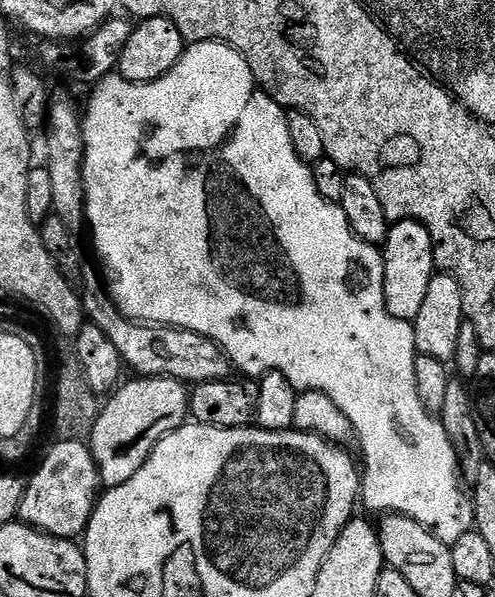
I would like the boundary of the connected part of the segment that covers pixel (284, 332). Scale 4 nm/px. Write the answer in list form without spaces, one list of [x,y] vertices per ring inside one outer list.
[[[192,43],[183,50],[180,61],[176,61],[176,65],[168,73],[164,73],[164,77],[160,77],[151,83],[129,83],[117,73],[111,73],[105,79],[99,79],[94,91],[90,95],[90,104],[86,107],[86,113],[81,116],[81,129],[83,145],[85,147],[85,155],[83,157],[82,175],[83,185],[86,190],[86,217],[85,222],[90,227],[90,235],[94,238],[94,251],[102,258],[100,262],[100,271],[104,276],[105,282],[108,284],[108,294],[113,299],[118,310],[129,319],[141,321],[147,325],[161,325],[163,327],[179,327],[181,331],[191,331],[197,335],[201,335],[210,342],[218,344],[222,353],[226,358],[231,360],[235,368],[238,367],[246,375],[254,375],[253,377],[261,377],[267,371],[279,371],[284,378],[299,392],[303,391],[319,391],[328,397],[332,397],[332,401],[336,401],[336,409],[340,409],[340,413],[344,413],[344,417],[348,417],[353,432],[358,435],[362,441],[362,451],[366,454],[366,467],[364,463],[364,474],[362,475],[362,493],[361,502],[366,503],[366,507],[370,511],[384,511],[382,513],[393,513],[395,516],[406,516],[409,519],[416,520],[420,525],[427,527],[429,531],[433,531],[434,536],[441,543],[452,545],[456,541],[460,541],[460,537],[464,537],[469,531],[475,530],[474,521],[474,505],[468,491],[462,488],[462,475],[458,472],[458,459],[460,463],[460,455],[456,450],[454,442],[450,439],[450,434],[444,429],[441,418],[435,417],[431,412],[426,410],[425,405],[420,401],[420,393],[416,393],[416,369],[414,361],[416,352],[414,350],[414,328],[407,320],[392,317],[392,313],[388,313],[386,302],[384,301],[384,265],[382,257],[377,246],[365,243],[363,239],[359,239],[357,235],[351,231],[348,221],[342,213],[341,206],[335,205],[333,202],[323,199],[322,194],[316,189],[314,177],[311,168],[303,163],[302,158],[296,153],[296,149],[292,149],[292,137],[288,137],[288,125],[286,124],[287,112],[276,102],[273,97],[267,95],[265,91],[259,87],[254,79],[252,69],[248,65],[248,61],[244,61],[244,57],[235,47],[230,47],[226,43]]]

